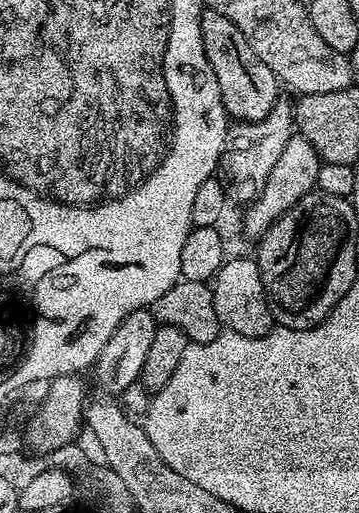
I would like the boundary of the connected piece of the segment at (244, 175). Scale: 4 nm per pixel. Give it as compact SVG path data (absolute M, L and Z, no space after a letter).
M284 96L277 97L274 108L270 108L262 120L244 120L229 129L226 149L222 155L222 178L226 183L226 193L233 203L251 204L259 198L270 172L274 172L274 164L278 164L282 151L293 136L294 106Z

